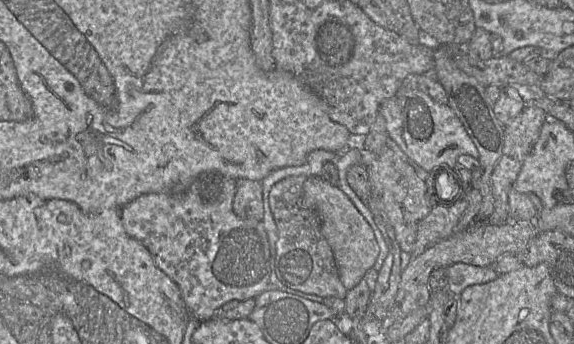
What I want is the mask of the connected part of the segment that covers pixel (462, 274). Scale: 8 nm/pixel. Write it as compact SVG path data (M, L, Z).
M462 262L449 265L445 271L447 288L452 296L460 296L468 286L484 284L499 276L492 266L481 267Z

